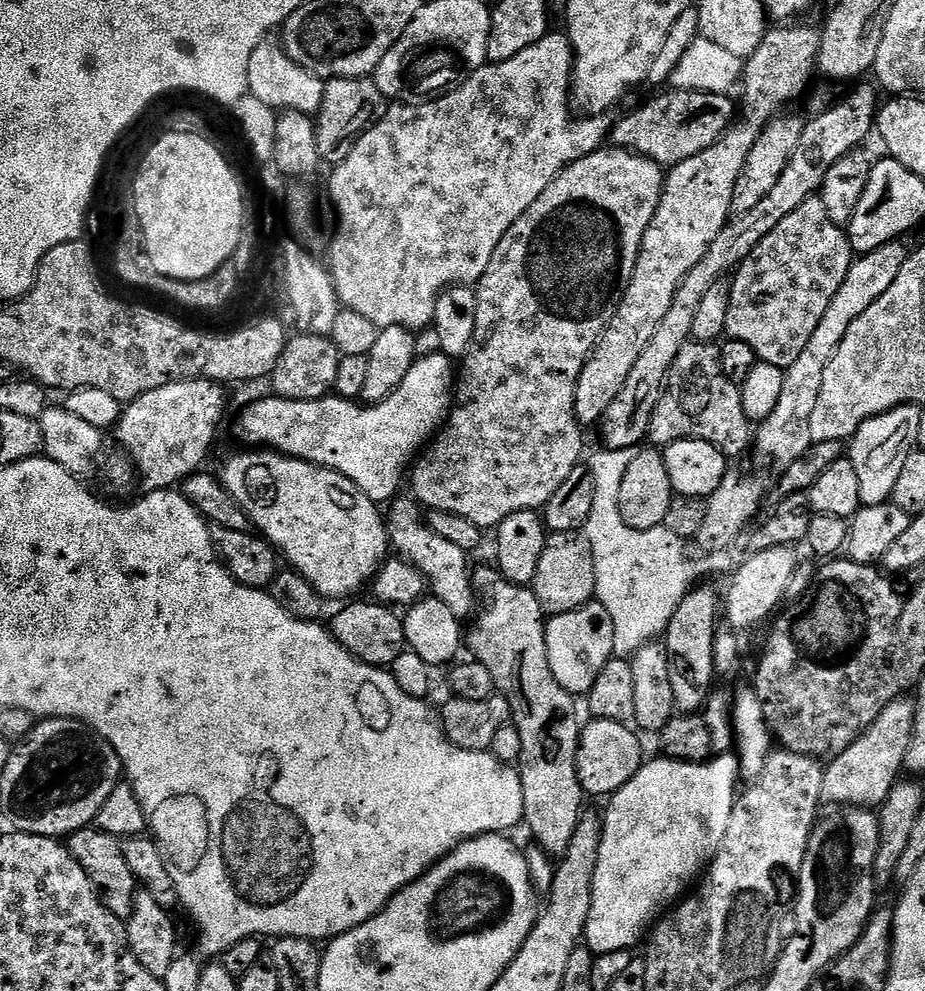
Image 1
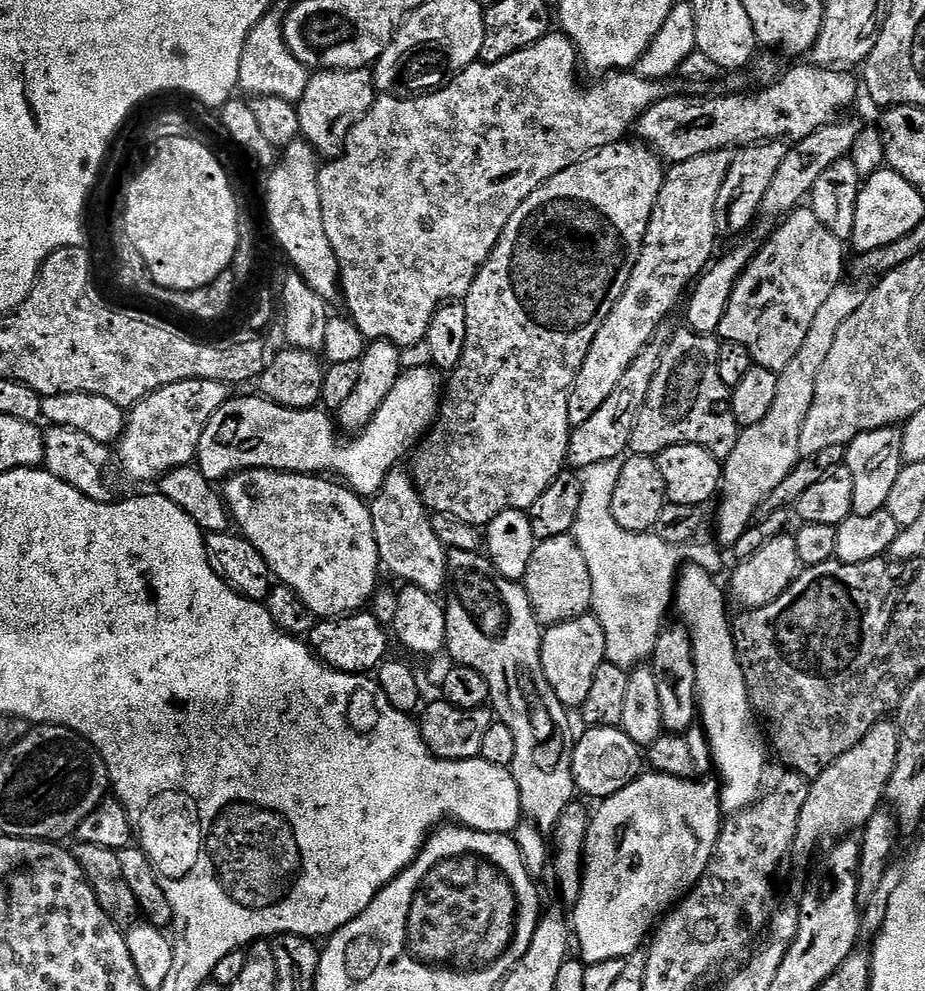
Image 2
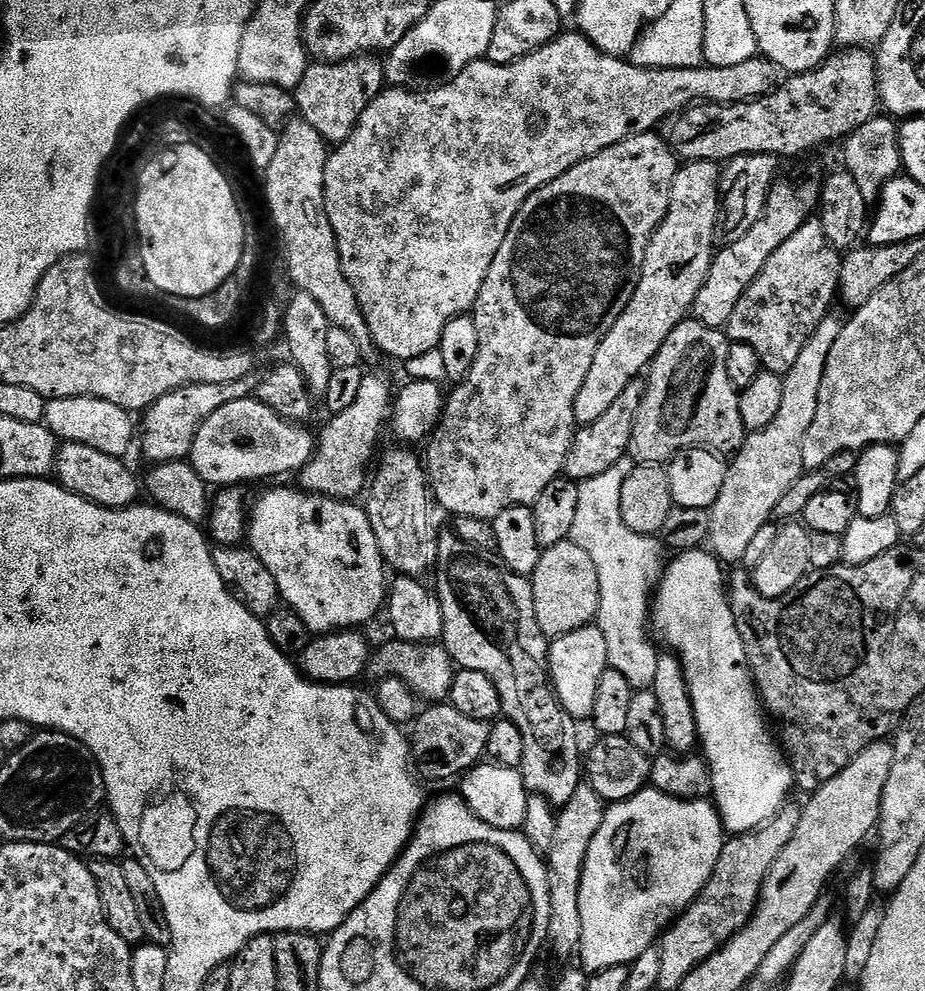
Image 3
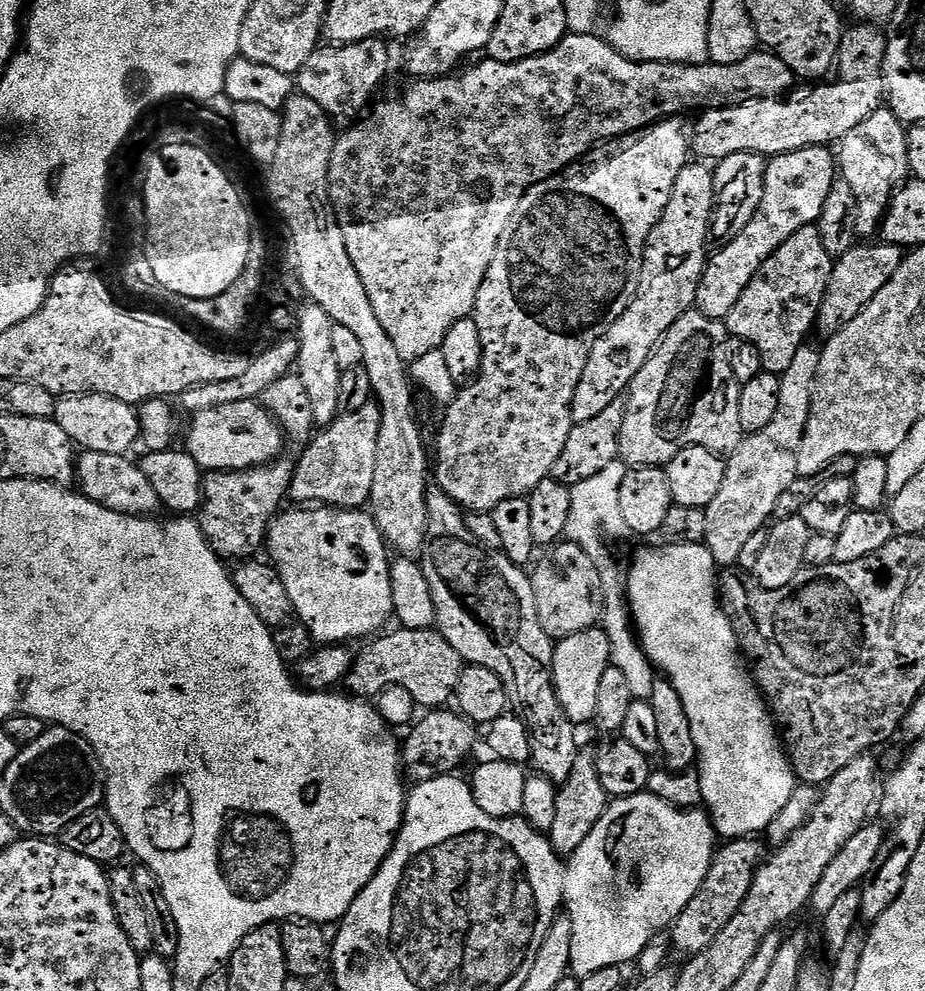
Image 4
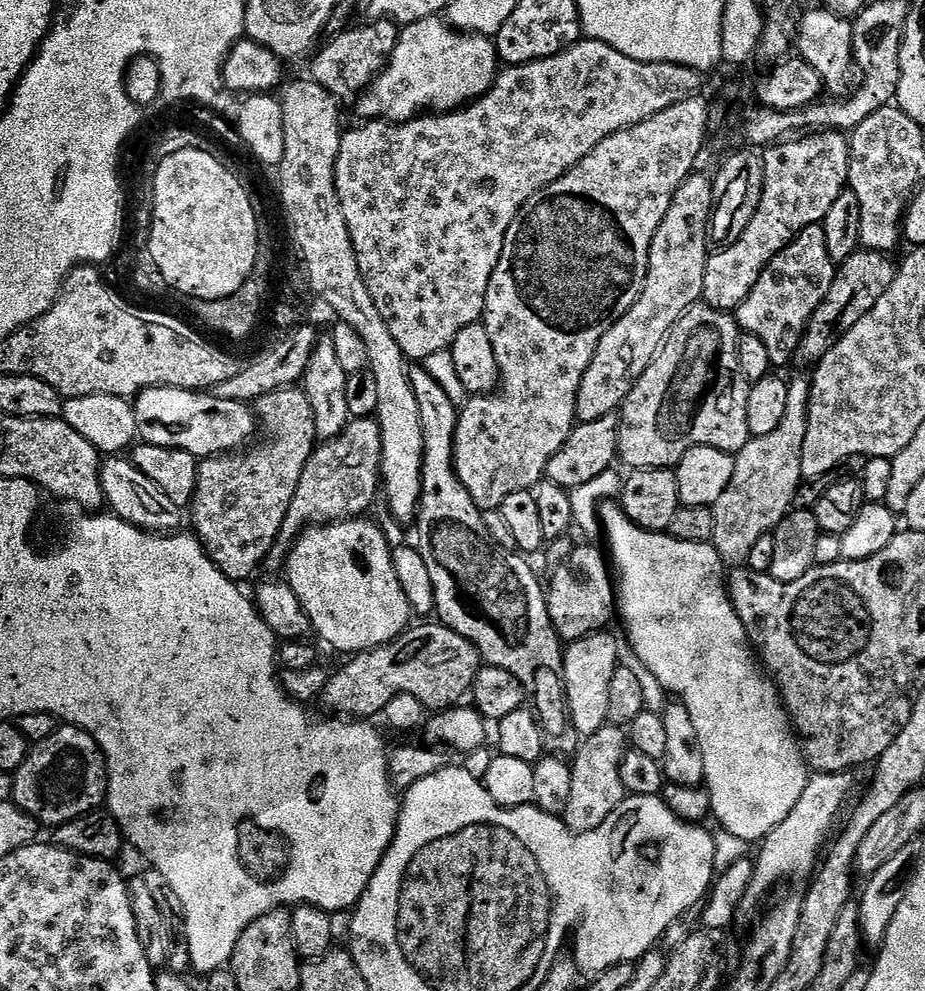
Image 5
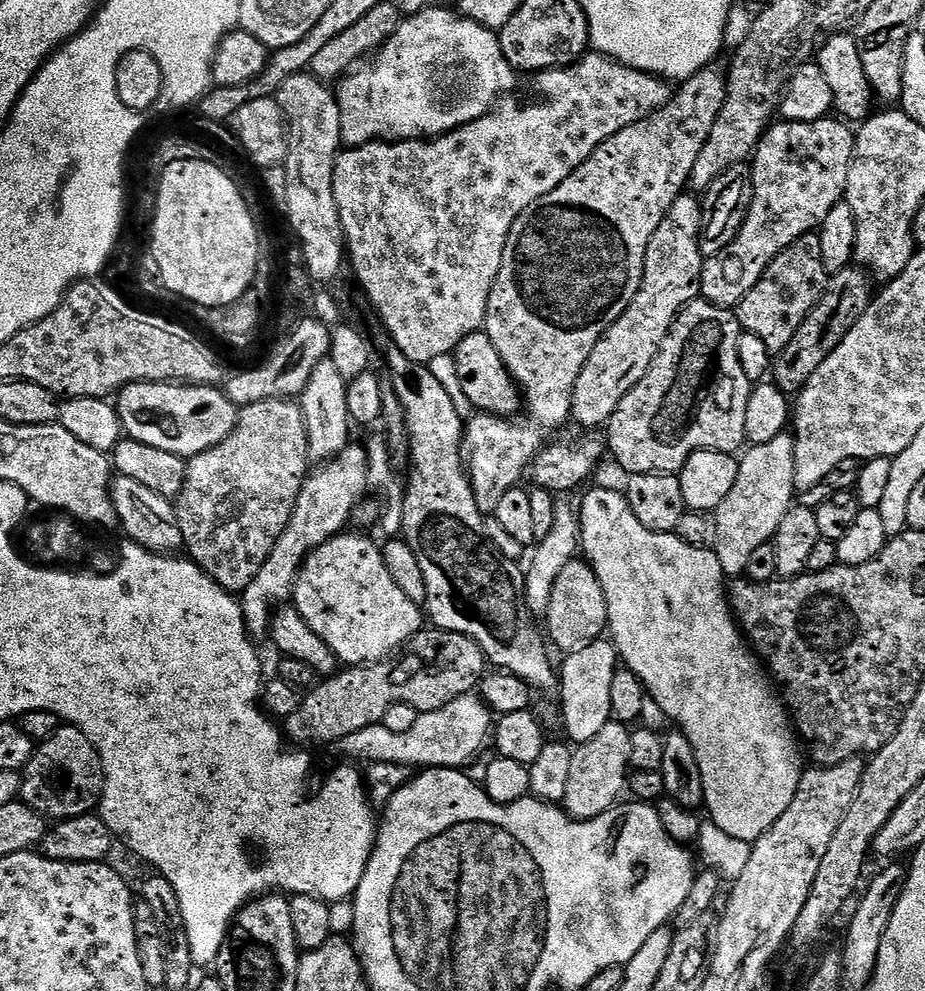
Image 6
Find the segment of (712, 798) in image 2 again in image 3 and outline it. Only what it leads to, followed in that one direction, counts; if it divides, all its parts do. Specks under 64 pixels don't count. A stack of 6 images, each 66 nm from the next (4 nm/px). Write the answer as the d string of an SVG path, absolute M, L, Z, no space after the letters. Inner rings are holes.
M649 786L644 791L634 794L629 800L613 803L604 813L604 821L600 827L600 833L592 839L592 845L588 851L588 857L584 863L584 873L580 883L580 909L582 910L582 934L580 935L580 947L578 949L579 963L585 972L591 974L601 972L610 966L631 966L642 954L646 954L648 948L653 947L661 939L662 933L675 921L676 917L684 912L700 897L700 892L710 882L714 870L718 866L718 858L722 854L726 843L726 833L715 803L707 799L680 800L677 796L668 796L660 792L656 787Z

